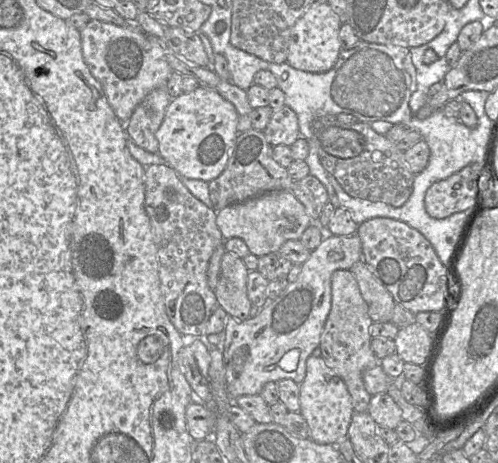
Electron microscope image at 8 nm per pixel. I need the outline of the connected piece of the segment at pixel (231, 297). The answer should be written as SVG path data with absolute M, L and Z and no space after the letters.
M228 251L223 254L214 294L217 306L237 320L248 319L252 307L247 296L248 273L249 270L241 258Z

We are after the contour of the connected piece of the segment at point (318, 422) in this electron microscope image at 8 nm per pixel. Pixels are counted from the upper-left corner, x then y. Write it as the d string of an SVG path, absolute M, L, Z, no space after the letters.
M310 355L306 360L306 374L299 384L299 391L299 412L308 424L310 439L337 447L337 443L347 437L354 413L351 396L342 378L326 365L322 357Z

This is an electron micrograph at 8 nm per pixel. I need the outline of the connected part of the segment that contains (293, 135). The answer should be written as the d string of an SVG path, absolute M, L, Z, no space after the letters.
M284 105L273 111L270 121L262 132L272 146L290 147L300 137L297 115L291 108Z

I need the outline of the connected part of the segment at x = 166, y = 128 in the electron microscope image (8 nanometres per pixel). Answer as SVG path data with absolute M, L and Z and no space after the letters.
M198 86L194 91L181 93L170 101L163 122L155 133L158 154L178 175L209 182L219 176L227 164L230 150L238 135L237 124L238 113L229 101L214 90Z

